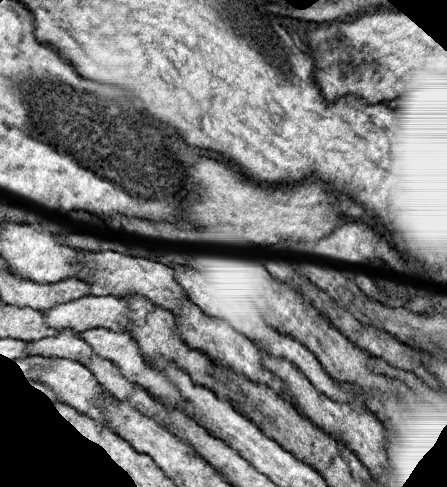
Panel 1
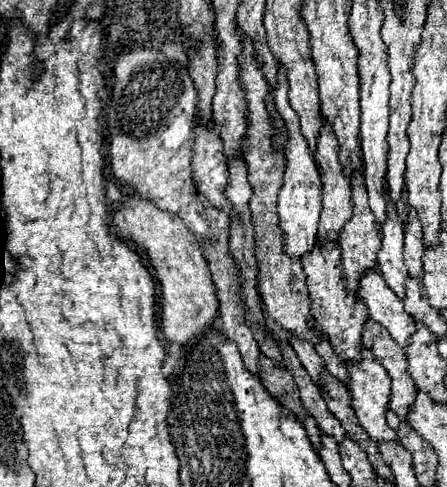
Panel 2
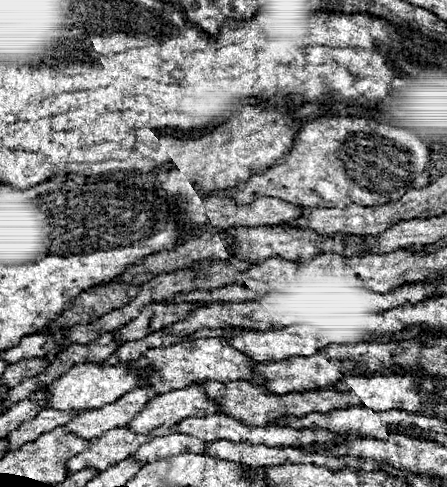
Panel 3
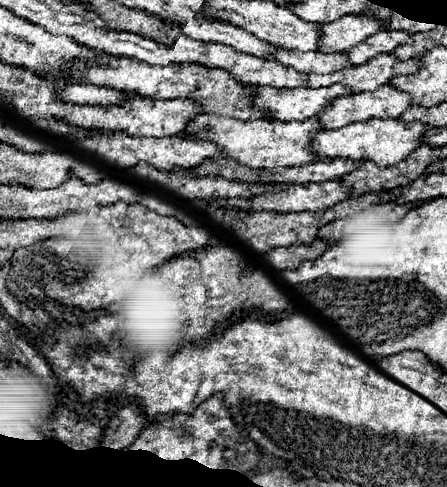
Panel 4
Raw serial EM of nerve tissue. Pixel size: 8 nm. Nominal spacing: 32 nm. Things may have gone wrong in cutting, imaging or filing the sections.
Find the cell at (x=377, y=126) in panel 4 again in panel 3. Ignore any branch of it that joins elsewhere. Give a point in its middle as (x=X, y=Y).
(x=86, y=387)

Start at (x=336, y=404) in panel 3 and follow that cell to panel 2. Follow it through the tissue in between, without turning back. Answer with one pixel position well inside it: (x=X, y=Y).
(x=359, y=241)

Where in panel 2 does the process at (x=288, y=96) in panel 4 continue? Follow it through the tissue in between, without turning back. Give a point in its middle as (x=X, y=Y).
(x=384, y=306)

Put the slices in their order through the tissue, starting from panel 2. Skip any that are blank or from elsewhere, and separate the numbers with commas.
2, 1, 3, 4

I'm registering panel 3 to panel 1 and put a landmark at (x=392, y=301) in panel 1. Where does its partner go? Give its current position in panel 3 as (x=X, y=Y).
(x=395, y=194)

